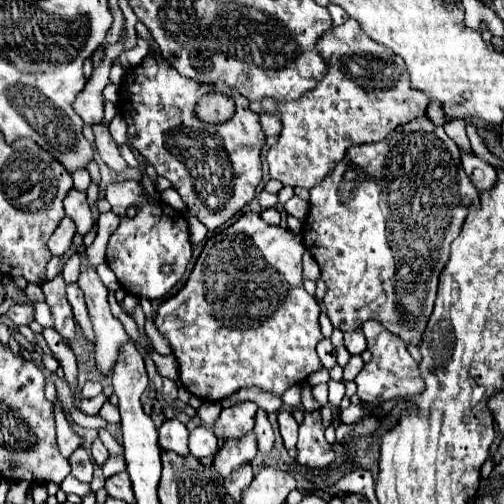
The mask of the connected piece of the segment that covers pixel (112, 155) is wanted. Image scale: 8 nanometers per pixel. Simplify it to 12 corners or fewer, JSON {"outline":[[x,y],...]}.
{"outline":[[92,127],[102,161],[114,171],[124,171],[126,161],[108,129]]}

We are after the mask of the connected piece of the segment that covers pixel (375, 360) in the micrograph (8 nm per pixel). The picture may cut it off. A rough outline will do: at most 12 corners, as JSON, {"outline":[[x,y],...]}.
{"outline":[[364,323],[372,361],[354,379],[362,401],[424,391],[418,363],[382,323]]}

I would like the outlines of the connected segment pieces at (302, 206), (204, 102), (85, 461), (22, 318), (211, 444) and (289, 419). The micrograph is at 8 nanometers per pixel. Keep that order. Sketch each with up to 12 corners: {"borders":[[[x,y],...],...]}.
{"borders":[[[294,195],[284,203],[288,215],[306,219],[308,205]],[[218,91],[206,93],[194,107],[204,123],[226,123],[234,99]],[[84,447],[70,455],[68,463],[74,475],[82,483],[92,481],[90,455]],[[14,305],[6,317],[14,325],[30,325],[34,307]],[[208,427],[190,431],[190,453],[200,457],[218,451],[218,439]],[[290,411],[278,413],[284,447],[292,449],[298,439],[296,419]]]}

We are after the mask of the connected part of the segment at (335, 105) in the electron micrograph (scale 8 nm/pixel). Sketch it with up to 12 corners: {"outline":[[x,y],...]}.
{"outline":[[356,19],[322,35],[328,73],[278,111],[266,157],[316,187],[348,147],[422,117],[404,59]]}

